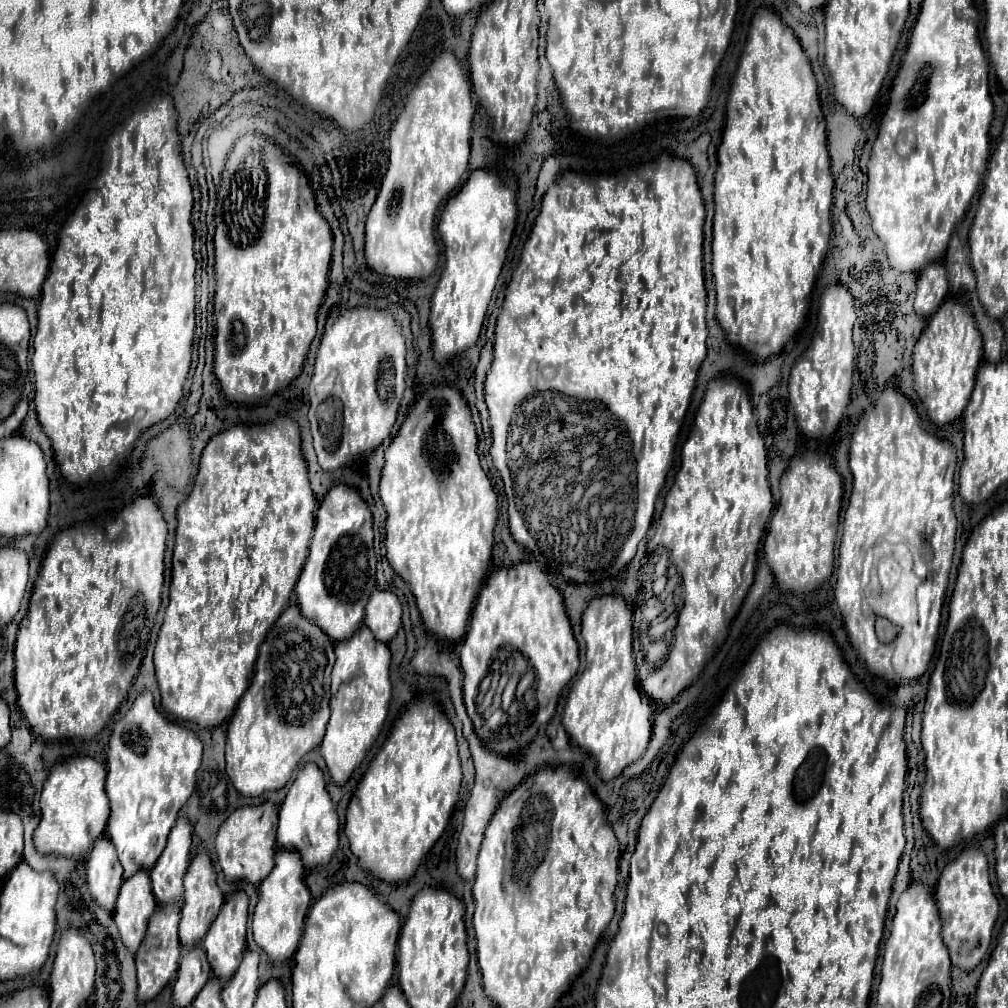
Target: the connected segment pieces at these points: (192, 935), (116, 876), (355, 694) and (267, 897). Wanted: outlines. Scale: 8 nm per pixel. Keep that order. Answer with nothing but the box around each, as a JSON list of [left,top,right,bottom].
[[179,852,223,946],[85,838,123,908],[321,626,391,786],[253,850,311,962]]

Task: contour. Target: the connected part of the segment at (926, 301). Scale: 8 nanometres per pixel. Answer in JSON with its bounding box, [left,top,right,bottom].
[915,262,949,318]

